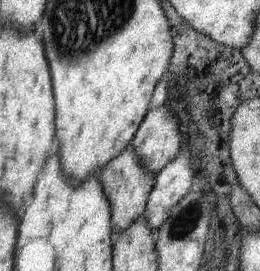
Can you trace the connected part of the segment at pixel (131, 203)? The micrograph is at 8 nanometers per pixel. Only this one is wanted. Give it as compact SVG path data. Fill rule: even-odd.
M128 146L116 158L101 167L95 176L102 185L103 195L110 205L110 221L114 236L125 231L143 214L151 186L153 185L154 175L150 175L140 166L140 163L133 156L133 150Z

